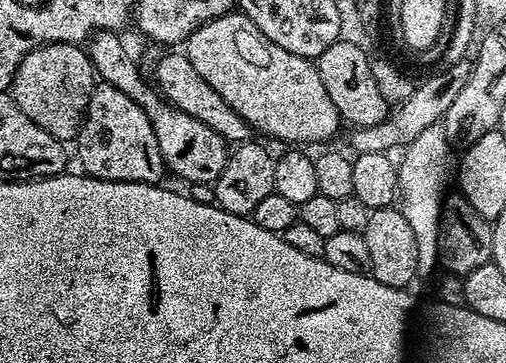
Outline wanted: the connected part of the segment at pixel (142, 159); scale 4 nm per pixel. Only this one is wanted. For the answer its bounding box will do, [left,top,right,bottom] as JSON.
[76,83,168,184]

